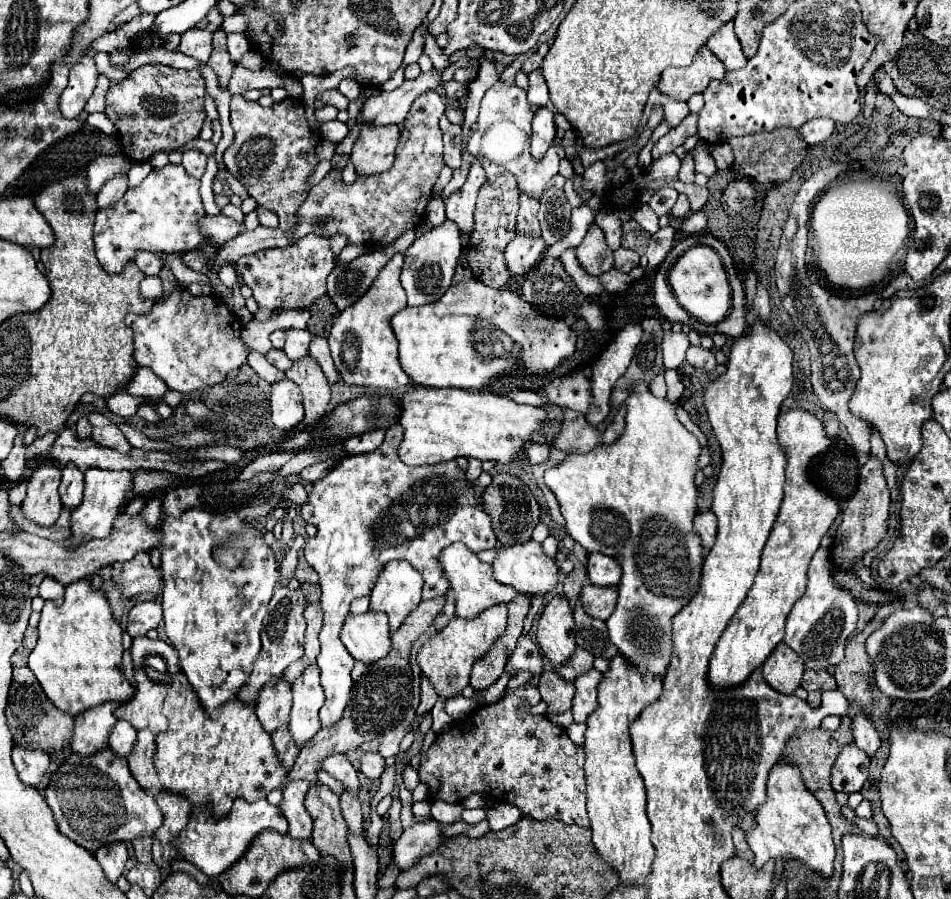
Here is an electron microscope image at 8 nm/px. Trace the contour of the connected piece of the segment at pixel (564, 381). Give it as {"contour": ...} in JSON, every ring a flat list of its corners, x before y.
{"contour":[[579,372,567,374,565,378,557,378,541,392,549,396,549,404,555,404,559,408,571,408,583,414,589,410,589,404,591,404,589,380]]}

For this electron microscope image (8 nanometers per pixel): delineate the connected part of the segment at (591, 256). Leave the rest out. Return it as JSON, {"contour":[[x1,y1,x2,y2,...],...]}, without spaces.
{"contour":[[597,224,587,230,583,242,575,248,575,256,579,264,593,276,599,276,613,268,613,252,607,248,603,230]]}

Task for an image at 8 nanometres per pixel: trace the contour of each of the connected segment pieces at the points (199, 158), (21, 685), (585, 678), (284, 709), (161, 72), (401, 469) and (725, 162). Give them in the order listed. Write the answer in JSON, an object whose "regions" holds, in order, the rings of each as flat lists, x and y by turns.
{"regions":[[[185,150,181,164,189,176,201,178,205,172,205,166,207,166,207,156,201,150]],[[27,628,25,638,21,646,15,650,11,662,13,662,13,684,9,690,9,704,7,704,7,724,13,734,13,742,27,748,39,748,45,752,57,752,65,748,71,740,71,728,73,728,73,716,67,712,61,712,47,700,45,692,39,688,39,682,35,680,33,672,27,666,27,656,31,648,35,648,37,640,37,628]],[[589,670,589,672,581,674,579,678,575,678,577,692,575,692,575,698,573,698,573,708,571,708,575,722,585,722,587,716,595,710,597,686,599,686,601,678,603,678,603,674,597,672,597,670]],[[279,676,271,684,263,686,257,696,257,716,267,732,275,732,289,722,291,710,291,686,285,676]],[[147,64,109,88,105,114,119,132,125,156,135,162,145,162,157,152,177,150,199,136,205,120,203,96,205,78,199,70,175,70,171,66]],[[393,424,387,430,385,442,381,448,357,454,357,456,345,456,335,464,327,476,311,484,311,492,307,492,307,502,301,504,301,516,305,522,311,522,317,526,317,534,307,540,305,544,305,560,311,568,319,574,319,586,321,586,321,608,323,608,323,628,319,632,321,652,317,656,317,666,321,668,321,686,325,690,325,704,319,712,321,726,329,728,333,726,341,716,345,706,349,704,349,694,353,688,351,682,351,668,353,658,343,646,339,632,343,626,345,616,349,614,351,600,365,596,371,592,379,570,389,560,407,560,413,568,419,568,425,586,423,586,423,598,439,598,445,596,449,584,439,568,439,552,441,548,463,542,471,552,495,548,497,538,491,528,491,516,485,512,481,496,475,494,473,482,467,482,465,472,457,466,457,462,441,462,433,466,407,466,397,456,399,440,403,438,403,430,399,424]],[[715,144,713,146,713,158,717,162,717,168,723,170,723,168,731,168,733,166,733,152,727,144]]]}

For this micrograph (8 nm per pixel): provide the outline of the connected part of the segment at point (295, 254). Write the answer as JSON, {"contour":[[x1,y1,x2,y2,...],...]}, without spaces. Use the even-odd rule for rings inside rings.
{"contour":[[305,236,305,240,297,240,291,248,271,248,241,256,235,262,235,268,243,282,253,290,253,298,261,308,297,310,309,308,319,296,325,294,327,276,335,268,335,256,331,254,327,238]]}

